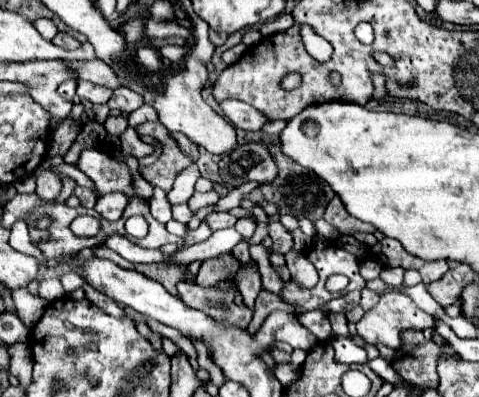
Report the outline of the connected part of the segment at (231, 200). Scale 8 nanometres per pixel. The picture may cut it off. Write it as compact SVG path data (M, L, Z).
M256 181L240 185L236 189L230 191L227 196L219 199L216 204L215 212L228 212L232 208L240 206L240 202L244 198L245 194L251 192L255 188L258 188L260 185L261 183Z

